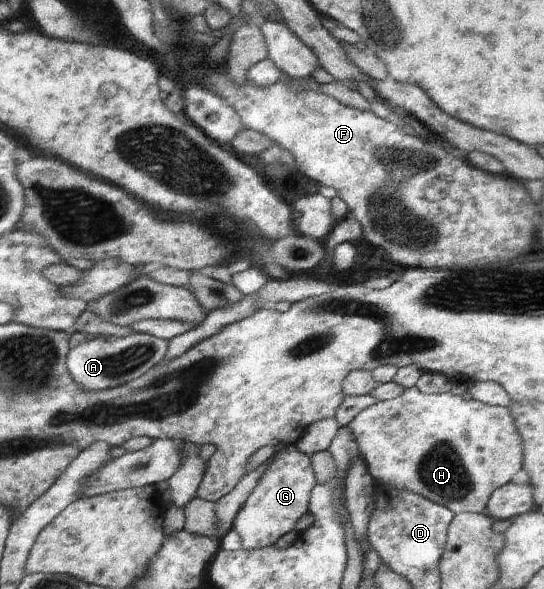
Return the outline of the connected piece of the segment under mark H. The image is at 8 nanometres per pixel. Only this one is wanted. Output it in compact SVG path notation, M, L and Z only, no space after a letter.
M413 386L406 388L401 395L390 400L380 400L379 403L362 410L347 427L353 432L358 445L359 455L366 463L369 473L373 476L377 484L390 486L395 490L405 490L423 496L433 503L442 505L450 509L454 514L459 512L473 512L474 514L485 513L489 496L498 487L509 483L517 474L523 474L522 464L522 441L518 434L513 416L508 407L492 406L477 401L476 399L464 399L462 395L453 391L441 392L440 394L424 394Z

